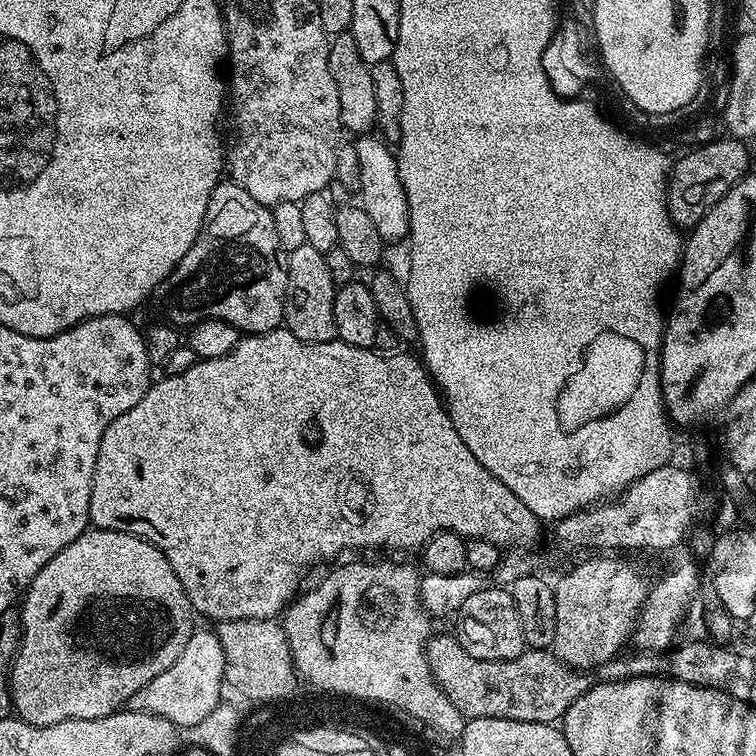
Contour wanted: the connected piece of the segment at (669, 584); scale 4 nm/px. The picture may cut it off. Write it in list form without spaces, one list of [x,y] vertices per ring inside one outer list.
[[[687,558],[676,564],[660,581],[653,583],[636,620],[634,644],[641,652],[666,652],[678,644],[697,639],[704,632],[702,610],[702,573],[695,559]]]

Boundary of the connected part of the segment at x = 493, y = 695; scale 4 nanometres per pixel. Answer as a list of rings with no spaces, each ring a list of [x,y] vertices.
[[[436,634],[429,639],[428,665],[450,702],[468,720],[506,718],[514,722],[556,724],[563,721],[570,705],[586,695],[594,683],[587,671],[563,664],[551,650],[528,648],[518,658],[479,660],[474,654],[466,654],[455,635]]]

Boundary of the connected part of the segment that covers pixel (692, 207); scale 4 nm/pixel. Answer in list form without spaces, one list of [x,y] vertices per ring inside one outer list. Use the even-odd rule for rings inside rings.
[[[717,138],[708,144],[693,147],[668,173],[668,213],[681,230],[691,230],[709,210],[739,181],[748,168],[748,152],[735,138]]]

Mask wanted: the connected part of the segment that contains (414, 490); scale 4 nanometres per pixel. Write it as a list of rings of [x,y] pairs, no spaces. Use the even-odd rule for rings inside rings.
[[[281,326],[274,329],[273,332],[257,332],[245,335],[234,346],[234,350],[230,350],[230,354],[222,354],[222,358],[197,359],[196,364],[190,366],[190,370],[173,376],[165,375],[164,380],[158,381],[157,384],[155,381],[146,390],[146,394],[142,394],[142,399],[139,400],[138,406],[130,406],[130,410],[126,414],[114,418],[114,422],[110,422],[110,426],[106,426],[106,434],[102,434],[98,458],[96,459],[96,469],[92,479],[92,493],[90,494],[90,514],[88,518],[91,527],[105,528],[115,532],[133,532],[136,536],[143,536],[145,540],[150,541],[158,550],[162,550],[162,554],[166,554],[170,566],[174,566],[174,574],[178,574],[178,582],[182,582],[182,586],[190,598],[193,613],[200,615],[201,612],[206,619],[212,620],[208,622],[270,620],[279,617],[301,591],[302,583],[300,584],[300,579],[307,574],[308,567],[311,564],[316,564],[319,560],[333,559],[332,561],[335,561],[340,558],[335,558],[335,556],[340,556],[343,552],[356,552],[359,548],[389,548],[392,551],[389,553],[404,554],[400,552],[412,552],[415,548],[416,551],[423,549],[424,545],[428,543],[428,539],[436,532],[453,532],[468,540],[494,542],[502,550],[508,547],[524,548],[528,546],[526,544],[534,543],[540,528],[542,528],[542,521],[530,510],[530,506],[526,506],[526,502],[522,502],[522,498],[518,498],[518,494],[514,494],[514,490],[509,490],[507,486],[502,486],[502,482],[498,482],[498,478],[494,478],[494,474],[490,474],[490,470],[486,470],[486,466],[480,461],[479,456],[474,455],[472,448],[466,446],[466,442],[462,442],[462,438],[458,438],[458,430],[454,430],[454,422],[450,422],[445,401],[442,399],[436,385],[432,383],[432,377],[428,375],[428,370],[423,363],[415,355],[413,355],[414,357],[400,355],[385,354],[372,348],[350,346],[339,338],[330,342],[322,342],[321,344],[307,344],[298,338],[294,338],[292,332]]]

